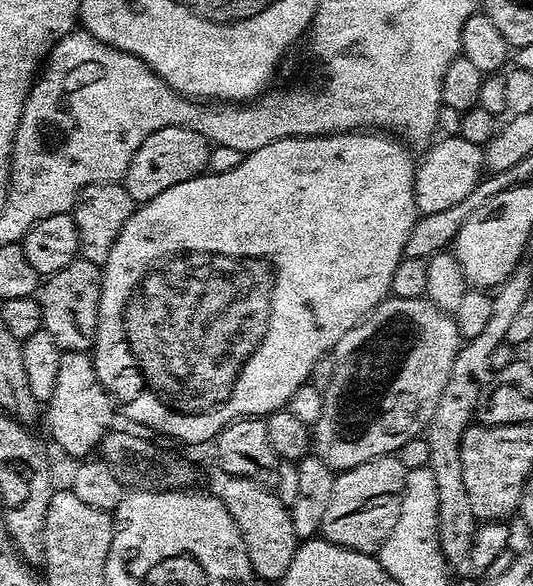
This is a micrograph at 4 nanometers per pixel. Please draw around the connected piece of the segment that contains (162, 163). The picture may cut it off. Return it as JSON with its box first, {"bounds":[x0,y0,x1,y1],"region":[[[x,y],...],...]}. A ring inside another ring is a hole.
{"bounds":[121,127,211,203],"region":[[[161,127],[161,131],[153,131],[153,135],[137,147],[121,184],[136,203],[148,201],[161,195],[161,191],[169,191],[169,187],[177,187],[177,183],[200,176],[207,169],[211,151],[207,138],[189,127]]]}

